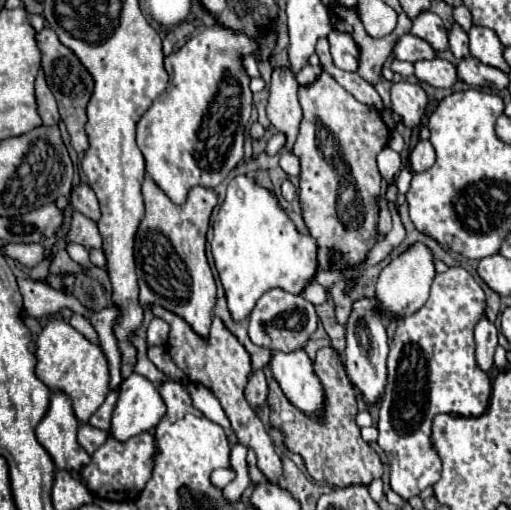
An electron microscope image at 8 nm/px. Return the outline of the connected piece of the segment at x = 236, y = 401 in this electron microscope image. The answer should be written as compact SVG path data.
M151 304L151 312L171 326L167 352L173 358L173 362L187 374L187 378L191 378L191 382L203 384L205 388L209 388L217 396L217 400L221 402L221 406L225 410L225 416L231 422L231 430L239 438L239 444L243 444L247 448L253 448L255 454L257 454L257 466L261 468L265 478L271 480L271 482L277 482L281 478L281 458L275 452L275 446L273 446L269 434L265 432L265 426L263 426L261 418L251 408L251 404L245 400L245 384L247 384L247 376L249 376L249 370L251 370L251 358L249 358L247 350L223 326L223 322L217 316L213 318L209 340L205 340L205 338L197 336L191 330L191 326L185 320L181 320L179 316L175 316L173 312L169 312L169 310L165 310L157 304Z

